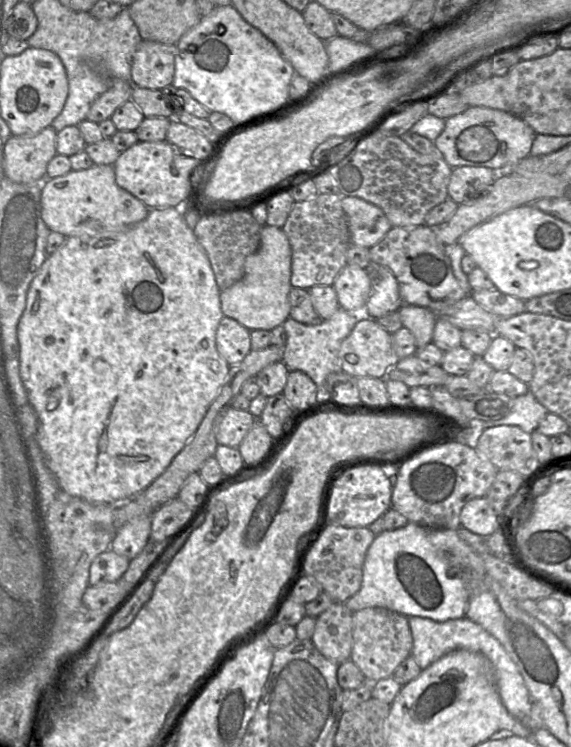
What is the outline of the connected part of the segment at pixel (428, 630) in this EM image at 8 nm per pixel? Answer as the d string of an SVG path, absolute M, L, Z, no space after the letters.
M408 617L413 637L411 656L424 670L444 655L464 649L483 655L491 665L495 686L507 711L518 721L529 717L532 700L517 665L510 658L501 643L479 624L469 619L454 619L436 622L423 617Z

